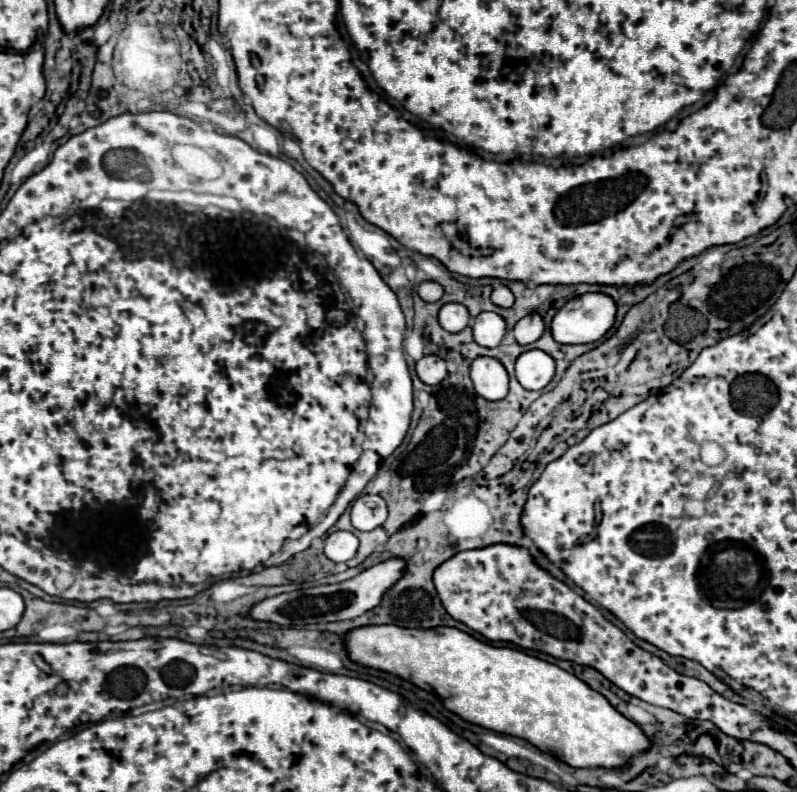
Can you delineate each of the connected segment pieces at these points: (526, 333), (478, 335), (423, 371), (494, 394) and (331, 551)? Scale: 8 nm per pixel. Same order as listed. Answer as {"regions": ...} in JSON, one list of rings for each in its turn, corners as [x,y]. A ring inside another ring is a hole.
{"regions":[[[[533,314],[533,316],[525,316],[521,318],[515,328],[513,328],[513,338],[517,344],[521,346],[527,346],[527,344],[533,344],[535,340],[541,338],[545,326],[541,324],[541,316]]],[[[481,312],[481,316],[477,316],[473,322],[473,340],[479,346],[495,348],[503,342],[505,334],[507,334],[505,320],[495,312]]],[[[423,356],[417,362],[417,376],[421,378],[423,384],[439,384],[447,376],[447,366],[445,360],[439,356]]],[[[479,356],[471,364],[471,380],[475,392],[485,400],[503,400],[509,388],[509,376],[499,360]]],[[[331,532],[325,540],[325,556],[333,562],[347,562],[357,554],[359,540],[351,532]]]]}

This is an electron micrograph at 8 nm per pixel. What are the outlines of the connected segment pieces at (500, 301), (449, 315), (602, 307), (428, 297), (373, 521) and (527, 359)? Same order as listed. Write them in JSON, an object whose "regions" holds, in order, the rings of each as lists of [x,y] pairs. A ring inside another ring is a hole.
{"regions":[[[[497,286],[493,290],[493,294],[491,294],[491,302],[501,306],[501,308],[511,308],[513,300],[515,300],[515,296],[513,296],[513,292],[507,286]]],[[[445,304],[439,310],[439,324],[447,332],[461,332],[465,326],[469,326],[469,320],[471,316],[463,304]]],[[[585,294],[569,300],[551,320],[551,334],[559,344],[589,344],[599,340],[615,322],[617,306],[605,294]]],[[[423,282],[423,284],[419,284],[417,294],[425,302],[437,302],[443,296],[443,288],[437,282]]],[[[363,494],[351,506],[351,522],[357,530],[373,530],[387,520],[387,504],[377,494]]],[[[527,350],[517,358],[515,378],[525,390],[543,390],[555,374],[555,362],[541,350]]]]}

